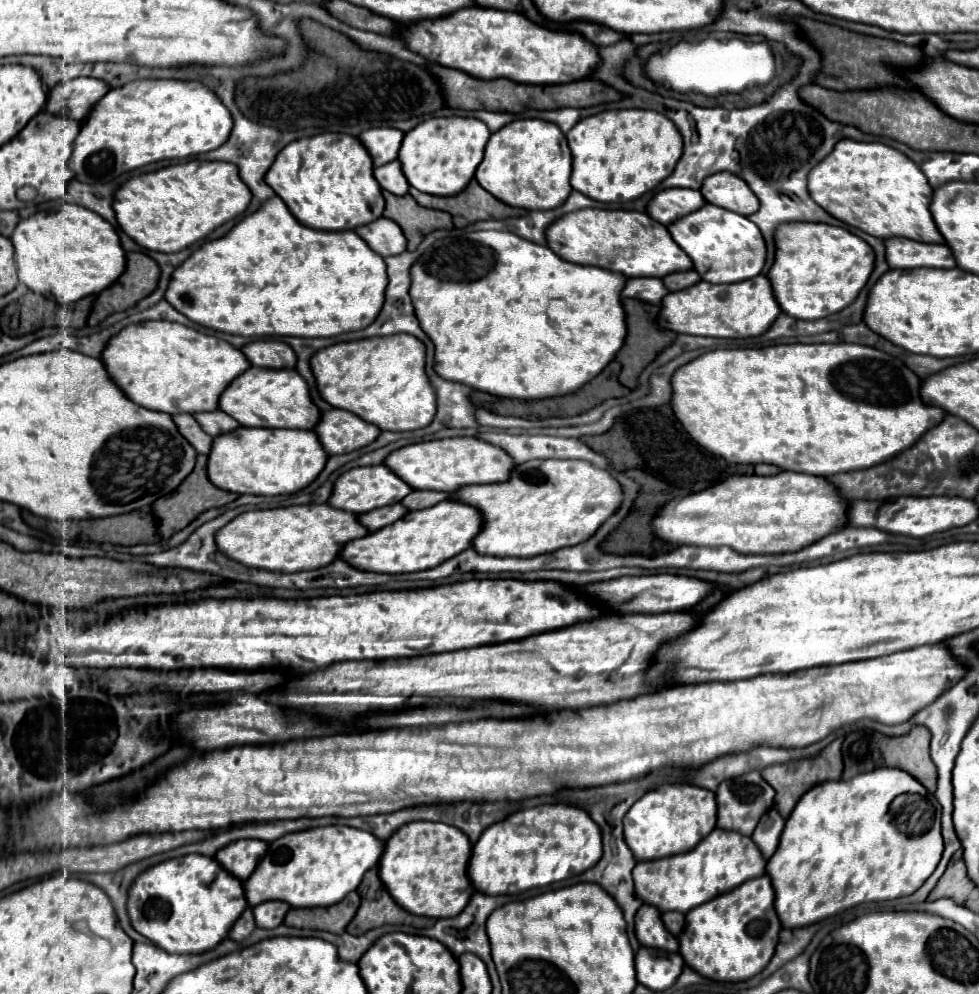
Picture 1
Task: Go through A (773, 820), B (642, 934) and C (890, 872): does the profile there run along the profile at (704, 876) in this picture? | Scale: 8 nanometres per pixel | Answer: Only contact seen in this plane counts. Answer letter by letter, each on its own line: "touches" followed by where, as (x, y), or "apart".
A: touches (758, 847)
B: touches (653, 905)
C: touches (765, 866)

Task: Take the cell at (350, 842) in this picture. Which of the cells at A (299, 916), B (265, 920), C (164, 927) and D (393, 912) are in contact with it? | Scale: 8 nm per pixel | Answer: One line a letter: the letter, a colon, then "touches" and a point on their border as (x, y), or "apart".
A: touches (324, 906)
B: touches (273, 899)
C: touches (245, 893)
D: touches (363, 876)

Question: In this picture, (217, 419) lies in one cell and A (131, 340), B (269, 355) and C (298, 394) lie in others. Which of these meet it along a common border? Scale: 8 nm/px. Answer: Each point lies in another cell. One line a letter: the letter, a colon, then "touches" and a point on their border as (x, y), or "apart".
A: touches (204, 411)
B: apart
C: touches (229, 415)

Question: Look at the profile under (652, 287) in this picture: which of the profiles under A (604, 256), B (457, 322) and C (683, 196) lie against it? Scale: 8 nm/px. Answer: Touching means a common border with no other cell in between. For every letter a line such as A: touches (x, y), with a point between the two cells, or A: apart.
A: touches (645, 276)
B: touches (623, 288)
C: apart

